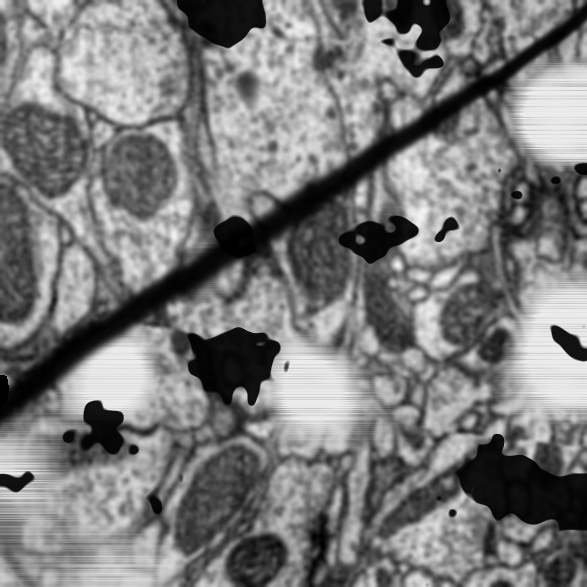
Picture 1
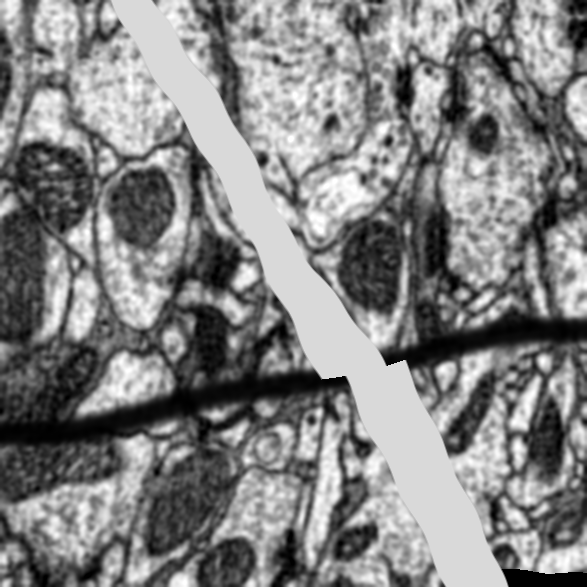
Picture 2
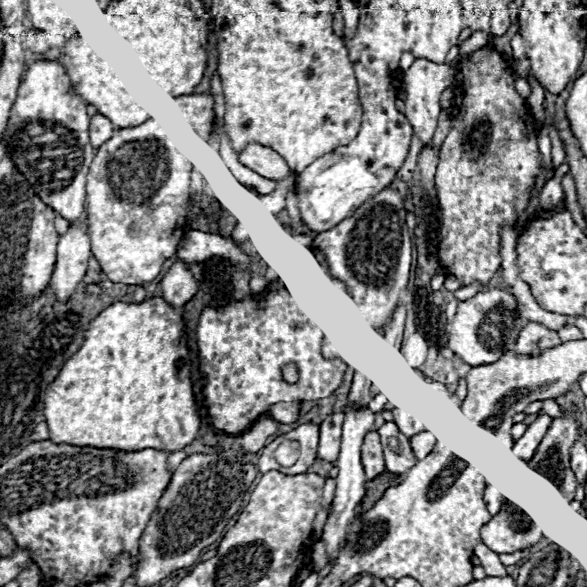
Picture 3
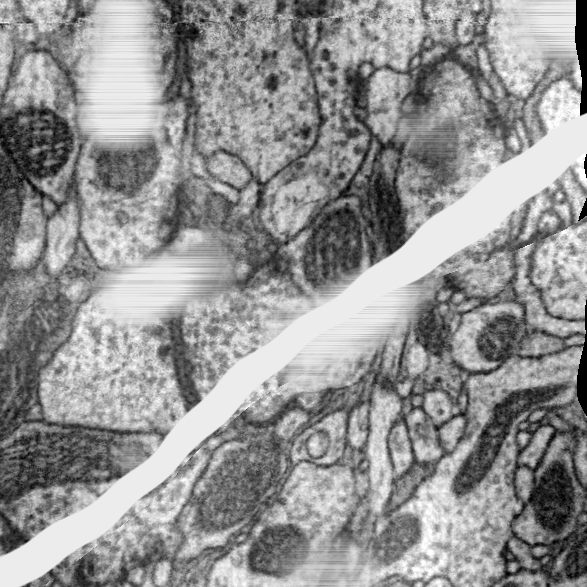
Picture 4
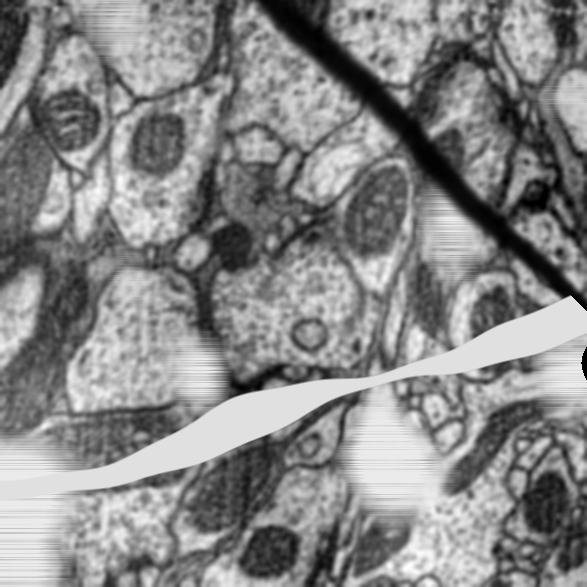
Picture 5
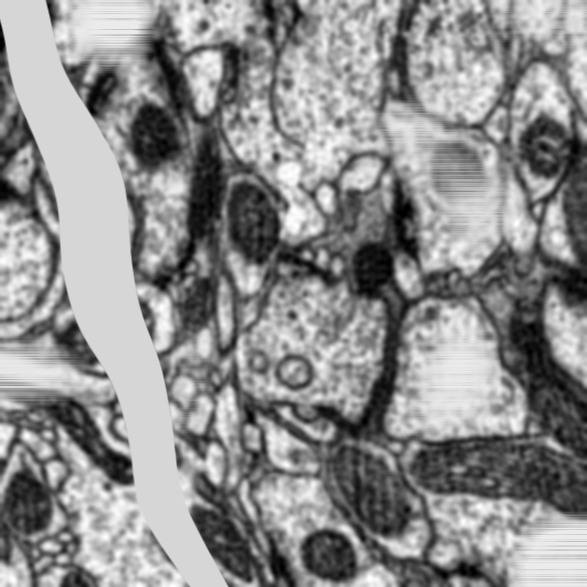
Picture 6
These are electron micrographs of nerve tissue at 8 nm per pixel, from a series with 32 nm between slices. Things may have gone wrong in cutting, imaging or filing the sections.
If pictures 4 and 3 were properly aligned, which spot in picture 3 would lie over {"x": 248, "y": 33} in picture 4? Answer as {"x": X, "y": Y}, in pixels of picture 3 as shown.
{"x": 282, "y": 24}

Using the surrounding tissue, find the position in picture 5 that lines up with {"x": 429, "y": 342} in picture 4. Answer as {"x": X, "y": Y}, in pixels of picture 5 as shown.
{"x": 427, "y": 321}

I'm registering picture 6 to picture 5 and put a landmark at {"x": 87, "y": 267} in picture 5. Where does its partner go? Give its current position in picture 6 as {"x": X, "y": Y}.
{"x": 511, "y": 303}

